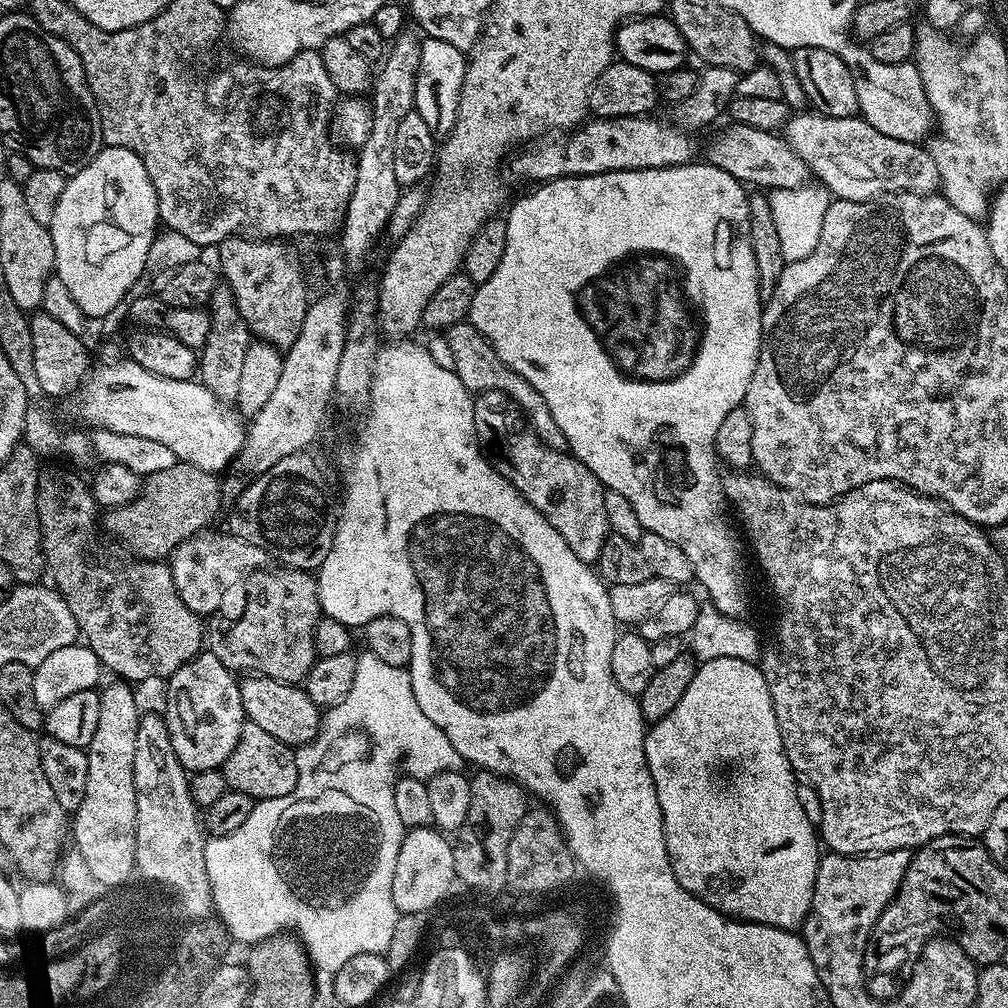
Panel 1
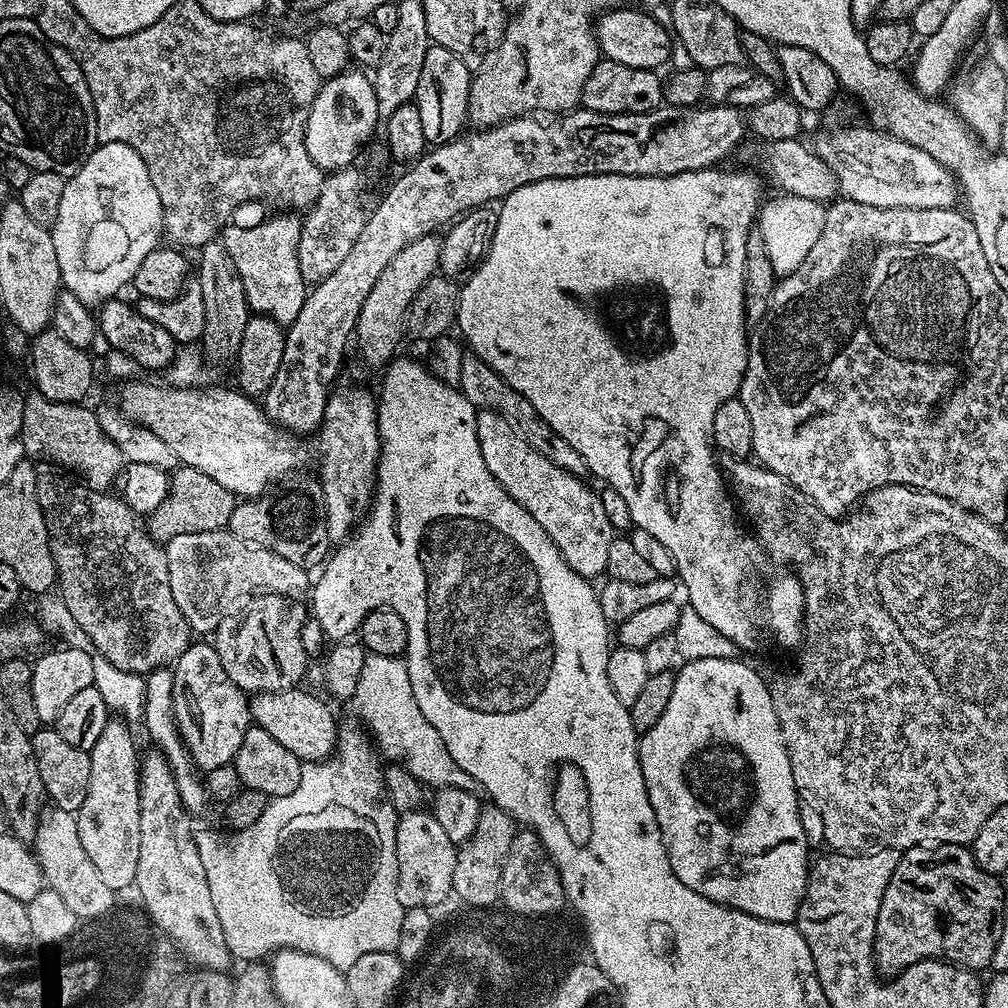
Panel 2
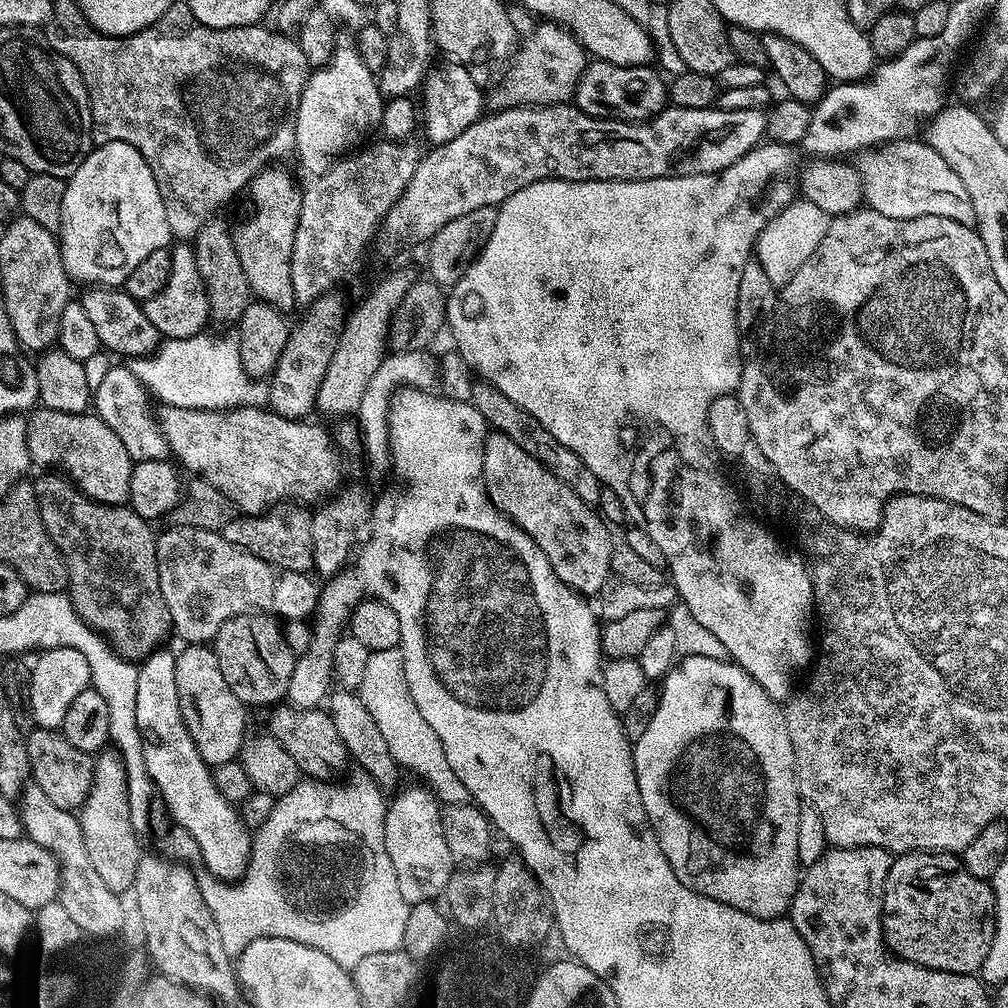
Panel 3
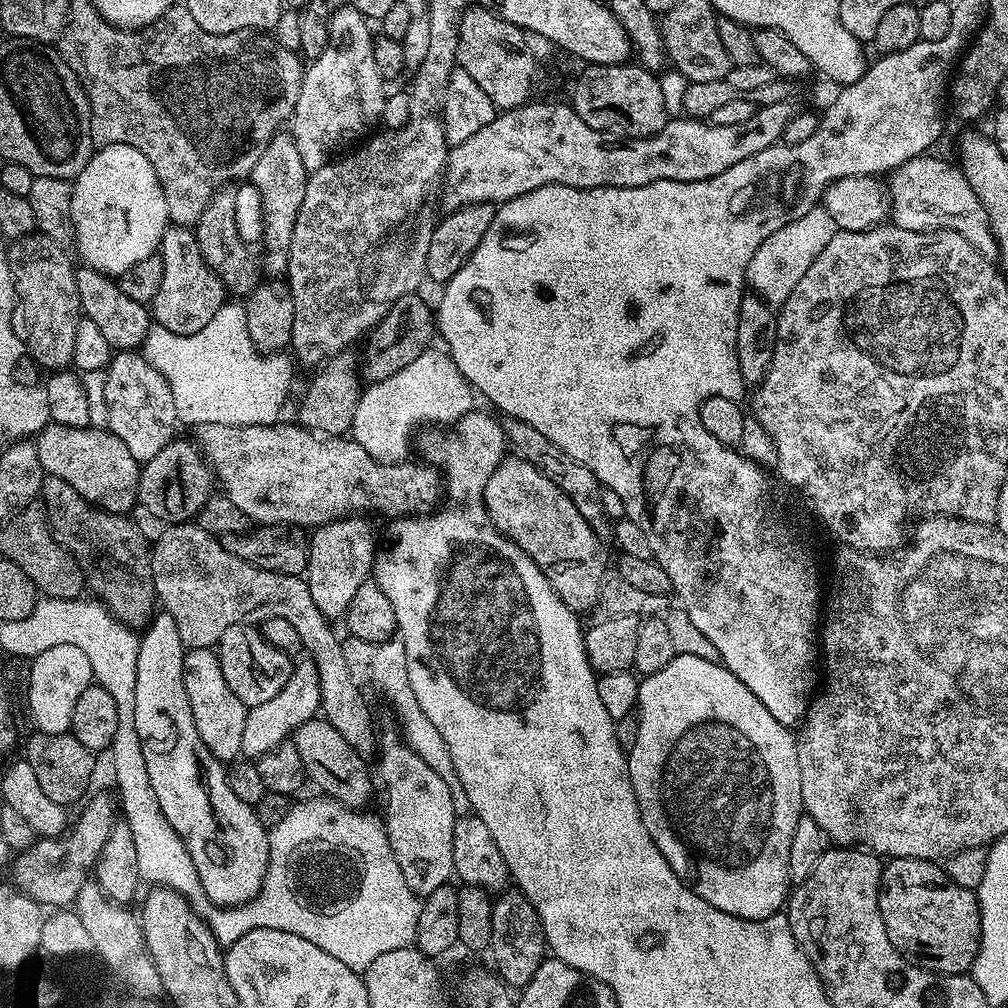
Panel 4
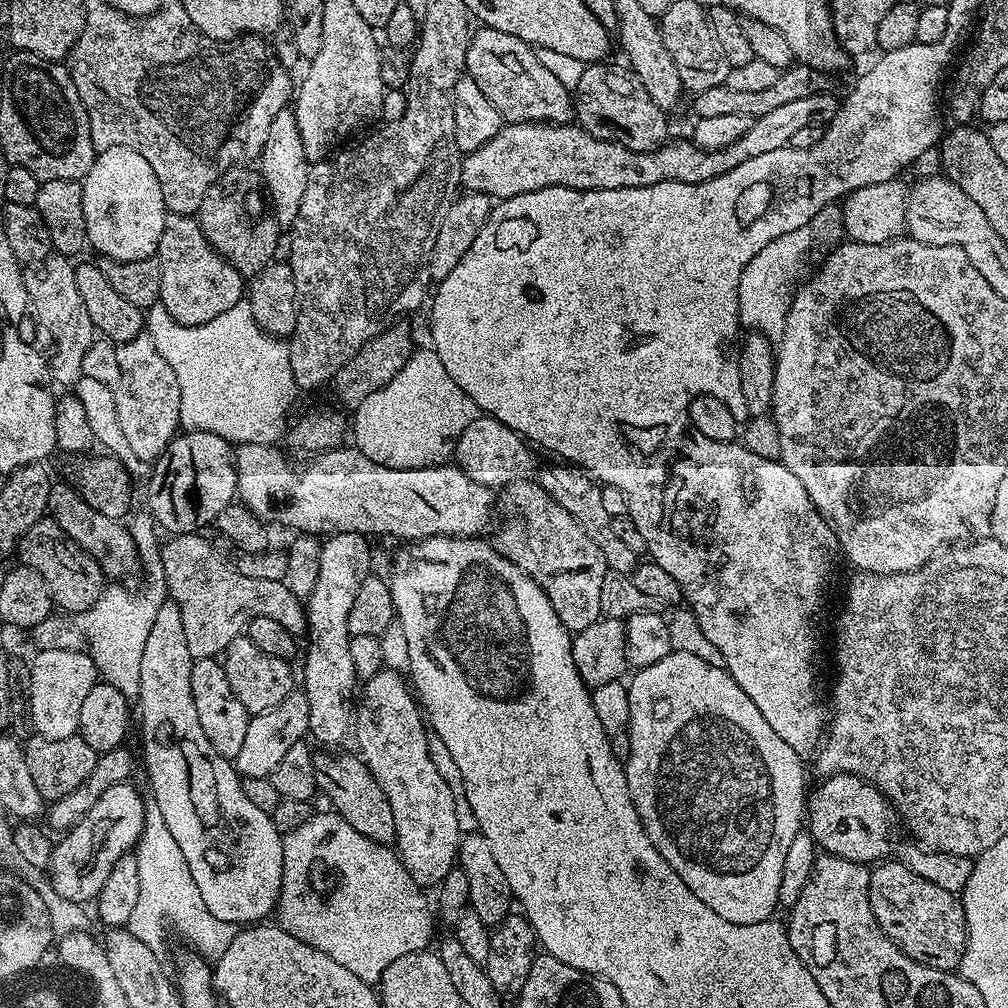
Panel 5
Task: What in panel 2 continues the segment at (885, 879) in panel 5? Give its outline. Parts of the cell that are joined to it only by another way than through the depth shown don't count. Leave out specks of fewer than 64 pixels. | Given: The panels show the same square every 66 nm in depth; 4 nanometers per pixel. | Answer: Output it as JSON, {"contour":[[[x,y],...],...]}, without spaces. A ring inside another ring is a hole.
{"contour":[[[934,844],[919,848],[903,849],[898,866],[886,886],[884,897],[878,910],[878,922],[876,923],[876,933],[872,943],[872,960],[875,967],[881,973],[892,972],[888,974],[899,974],[904,969],[909,968],[911,964],[918,963],[919,960],[947,960],[949,964],[963,966],[969,970],[981,970],[980,968],[991,969],[992,959],[1000,941],[1002,922],[1006,919],[1006,912],[1004,912],[1004,888],[999,884],[1000,882],[997,877],[990,875],[990,873],[978,866],[978,862],[972,856],[971,847],[963,844]]]}

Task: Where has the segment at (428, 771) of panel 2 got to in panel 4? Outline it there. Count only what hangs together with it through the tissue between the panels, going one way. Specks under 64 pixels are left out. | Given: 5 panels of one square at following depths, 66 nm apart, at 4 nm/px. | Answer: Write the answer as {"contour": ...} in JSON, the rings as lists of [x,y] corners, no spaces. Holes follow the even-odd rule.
{"contour":[[[398,638],[388,640],[377,647],[374,654],[372,684],[396,707],[396,716],[400,719],[399,727],[402,729],[404,743],[415,750],[418,758],[422,758],[422,762],[426,762],[426,766],[430,766],[434,774],[438,774],[438,778],[446,782],[446,786],[450,786],[450,794],[457,813],[467,813],[469,806],[466,790],[462,790],[462,782],[454,770],[454,758],[450,758],[450,750],[446,750],[446,742],[442,742],[442,734],[438,734],[434,722],[430,722],[430,718],[422,714],[422,706],[418,706],[418,698],[414,698],[414,690],[410,690],[410,674],[406,674],[406,646]]]}

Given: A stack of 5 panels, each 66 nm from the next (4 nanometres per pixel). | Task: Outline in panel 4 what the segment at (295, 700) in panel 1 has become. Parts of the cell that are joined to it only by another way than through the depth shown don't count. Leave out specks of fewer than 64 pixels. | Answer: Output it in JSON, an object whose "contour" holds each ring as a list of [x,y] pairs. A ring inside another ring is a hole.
{"contour":[[[323,718],[308,720],[306,723],[298,726],[298,730],[292,733],[290,743],[298,750],[298,758],[302,758],[302,766],[304,767],[304,775],[316,788],[321,788],[323,795],[329,800],[336,800],[340,804],[346,805],[347,808],[353,810],[364,810],[369,806],[372,800],[372,780],[374,784],[374,776],[368,773],[369,761],[365,757],[355,752],[354,746],[346,742],[338,730],[334,726],[328,724]]]}

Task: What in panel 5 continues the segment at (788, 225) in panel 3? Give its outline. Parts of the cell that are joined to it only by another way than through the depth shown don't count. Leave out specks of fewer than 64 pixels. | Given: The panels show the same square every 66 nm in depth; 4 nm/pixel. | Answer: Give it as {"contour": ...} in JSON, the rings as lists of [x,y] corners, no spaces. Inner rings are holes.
{"contour":[[[834,203],[822,206],[822,210],[818,210],[818,214],[814,214],[814,218],[810,218],[806,226],[798,226],[798,230],[790,230],[790,234],[782,234],[774,238],[774,242],[762,246],[762,250],[758,250],[758,254],[754,254],[750,262],[746,262],[742,278],[738,282],[741,325],[745,329],[752,328],[748,330],[759,330],[764,334],[779,334],[784,328],[786,314],[792,309],[794,289],[801,279],[800,271],[803,270],[808,255],[819,244],[835,246],[844,239],[844,209],[839,203]]]}

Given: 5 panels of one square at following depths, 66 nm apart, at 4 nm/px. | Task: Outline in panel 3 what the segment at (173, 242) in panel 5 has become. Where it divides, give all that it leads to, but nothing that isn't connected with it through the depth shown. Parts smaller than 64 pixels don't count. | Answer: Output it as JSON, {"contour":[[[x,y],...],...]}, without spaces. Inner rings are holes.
{"contour":[[[180,242],[177,245],[177,248],[171,249],[172,269],[168,275],[166,286],[161,292],[154,293],[149,300],[143,301],[146,318],[150,318],[150,322],[154,322],[161,337],[169,340],[197,336],[210,324],[208,290],[204,285],[202,274],[198,270],[193,245],[188,242]]]}

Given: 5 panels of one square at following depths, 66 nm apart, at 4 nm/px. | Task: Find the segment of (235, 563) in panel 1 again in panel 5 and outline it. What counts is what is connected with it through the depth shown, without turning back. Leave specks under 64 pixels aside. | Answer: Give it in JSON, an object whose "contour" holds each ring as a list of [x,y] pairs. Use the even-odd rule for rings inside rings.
{"contour":[[[187,532],[181,536],[169,535],[167,539],[160,545],[164,587],[178,610],[182,610],[186,647],[193,660],[219,657],[254,618],[300,616],[305,609],[301,597],[296,596],[284,580],[246,578],[246,574],[216,553],[215,546],[204,534]]]}

